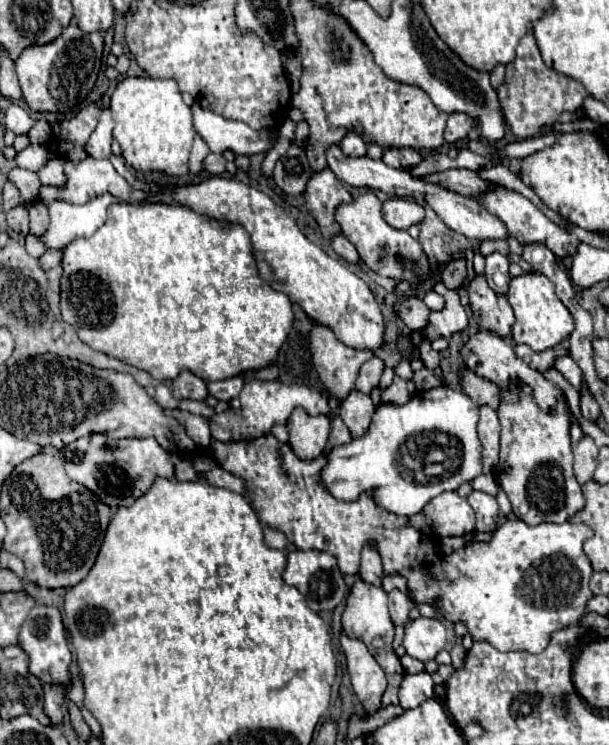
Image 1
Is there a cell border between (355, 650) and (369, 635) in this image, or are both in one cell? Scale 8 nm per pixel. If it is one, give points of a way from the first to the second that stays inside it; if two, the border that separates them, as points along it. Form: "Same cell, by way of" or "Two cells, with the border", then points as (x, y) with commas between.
Two cells, with the border (342, 633), (352, 639), (362, 641), (385, 673)

